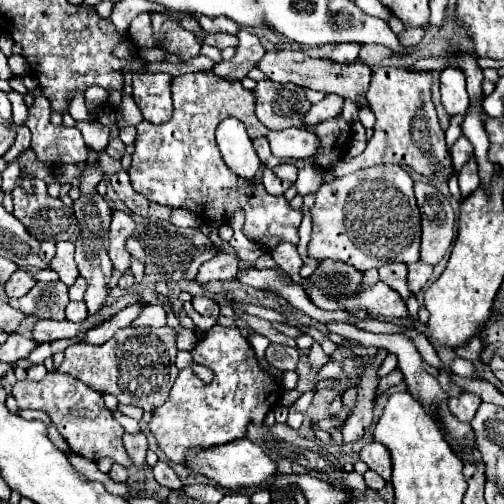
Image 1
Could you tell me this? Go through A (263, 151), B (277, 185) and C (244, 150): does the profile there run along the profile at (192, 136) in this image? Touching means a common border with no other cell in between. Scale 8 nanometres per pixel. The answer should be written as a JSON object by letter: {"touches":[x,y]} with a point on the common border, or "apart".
{"A":{"touches":[264,138]},"B":{"touches":[267,191]},"C":{"touches":[221,152]}}

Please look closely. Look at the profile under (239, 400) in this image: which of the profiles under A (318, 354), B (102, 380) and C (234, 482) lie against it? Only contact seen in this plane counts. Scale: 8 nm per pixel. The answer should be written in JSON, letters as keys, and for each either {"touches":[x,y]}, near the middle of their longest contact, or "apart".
{"A":"apart","B":{"touches":[168,393]},"C":{"touches":[211,446]}}

